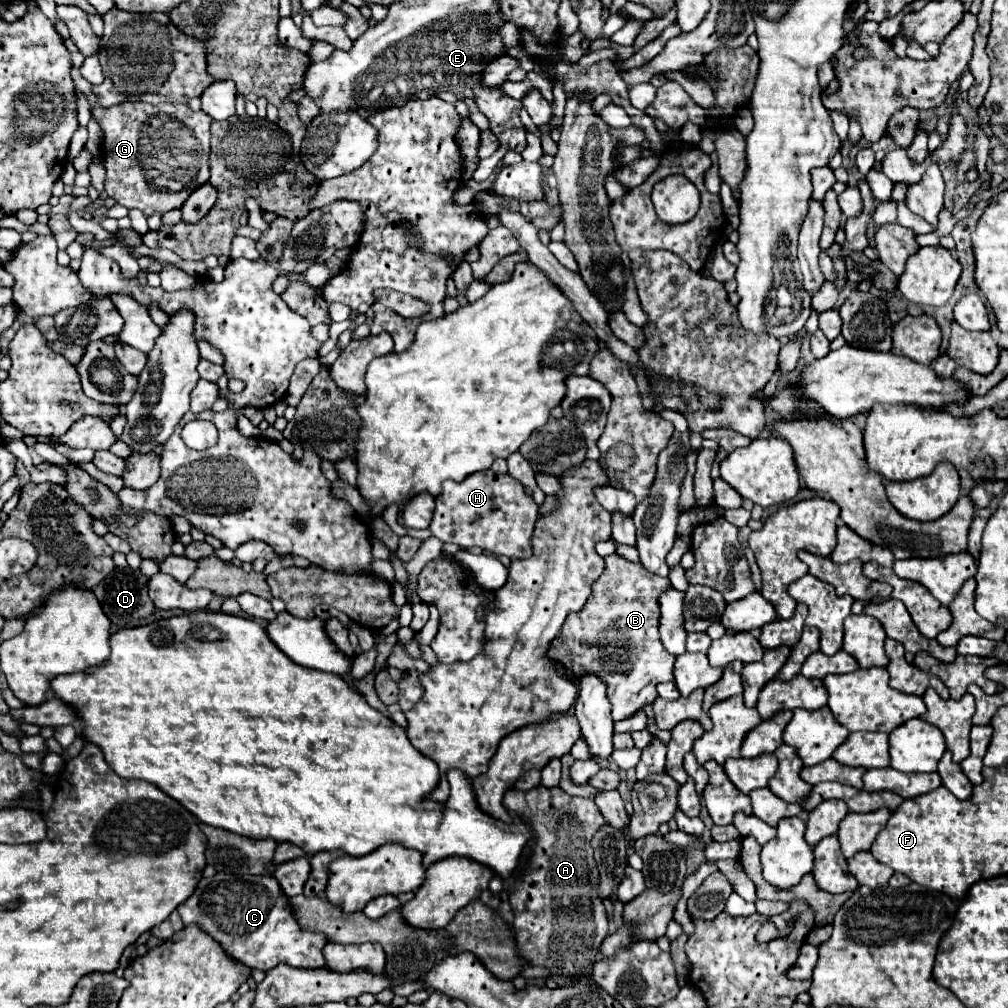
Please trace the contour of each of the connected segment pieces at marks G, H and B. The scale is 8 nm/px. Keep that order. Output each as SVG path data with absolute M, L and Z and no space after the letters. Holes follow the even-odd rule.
M76 67L72 69L72 79L76 83L76 91L88 99L92 117L102 127L102 133L104 133L102 163L106 167L106 193L116 203L128 209L136 207L146 215L154 211L164 213L164 211L182 207L188 195L210 179L208 157L210 157L210 139L212 139L210 135L212 119L204 111L194 113L188 105L180 105L180 103L150 105L150 103L132 103L132 101L118 103L116 107L100 107L100 103L96 103L96 95L92 95L94 85L88 85Z
M478 471L468 475L462 483L446 481L442 493L436 497L436 509L432 517L432 535L444 543L456 543L462 549L478 545L494 555L506 555L510 559L526 559L532 555L532 535L538 515L538 505L524 493L522 483L516 483L510 475L494 471Z
M616 553L604 557L604 563L602 575L592 583L592 595L580 611L566 617L558 639L548 647L548 657L560 659L576 677L584 673L600 675L608 687L612 719L620 721L652 703L658 697L656 685L660 681L674 679L672 667L676 657L664 651L660 643L660 605L656 603L658 595L670 587L670 579L652 575L640 563L632 563ZM612 635L628 643L628 659L604 659L604 645Z

